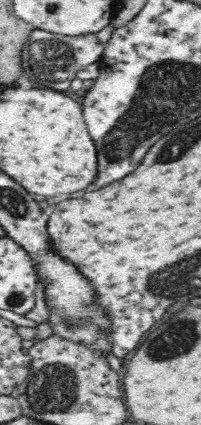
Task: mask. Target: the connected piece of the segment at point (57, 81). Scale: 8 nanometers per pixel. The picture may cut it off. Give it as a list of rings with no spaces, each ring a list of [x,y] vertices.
[[[111,26],[106,27],[99,34],[73,37],[34,28],[22,51],[23,70],[33,84],[65,92],[70,89],[71,81],[77,77],[78,71],[84,70],[90,63],[99,62],[99,55],[104,52],[111,36]]]

